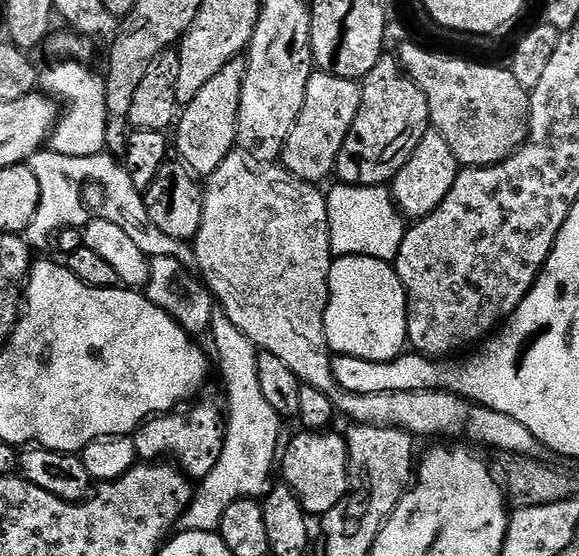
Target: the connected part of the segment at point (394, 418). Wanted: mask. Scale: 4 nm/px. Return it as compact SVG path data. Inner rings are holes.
M234 151L227 155L227 159L223 159L223 163L219 163L219 167L207 179L205 190L205 207L203 213L203 223L197 232L195 240L192 242L193 252L197 254L197 264L199 269L209 276L207 279L208 288L211 290L213 297L219 304L220 310L225 312L227 317L231 319L239 331L243 331L243 335L247 335L247 339L251 339L251 343L256 345L262 353L270 353L276 355L279 359L283 359L283 363L287 363L287 367L291 367L291 371L295 371L295 375L302 383L318 388L319 391L325 392L336 412L341 417L350 417L350 422L358 425L378 425L379 427L387 427L388 429L403 429L406 433L413 434L414 438L421 437L437 437L433 439L453 439L464 438L466 442L477 443L479 441L483 445L490 445L491 448L497 449L501 453L514 453L520 457L535 457L538 459L546 456L547 450L543 443L539 443L539 439L535 439L535 435L531 435L531 431L527 431L527 427L523 427L523 423L519 423L519 419L515 419L511 415L503 415L499 411L491 411L482 405L475 405L471 401L459 397L455 393L448 392L443 389L420 389L419 391L383 391L382 393L372 393L371 395L363 395L362 393L352 393L346 389L342 389L337 384L335 375L333 374L333 358L334 354L327 343L327 335L325 334L325 312L327 311L327 303L329 302L329 272L335 260L335 254L331 247L331 235L329 234L329 216L327 215L327 203L325 202L326 194L320 193L318 186L311 181L304 181L295 175L291 175L284 167L253 167L257 169L249 169L251 166L250 158L246 157L240 151Z

